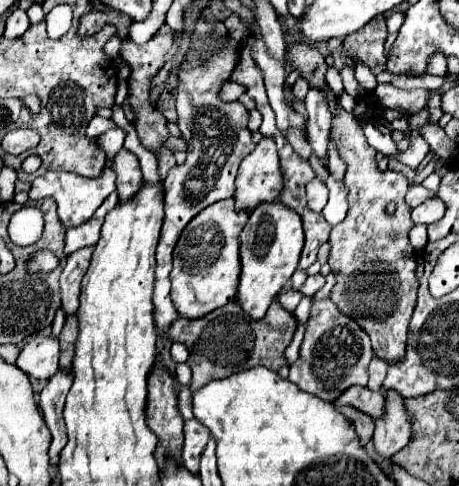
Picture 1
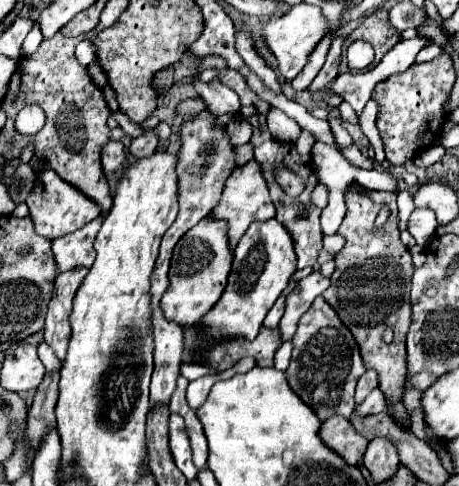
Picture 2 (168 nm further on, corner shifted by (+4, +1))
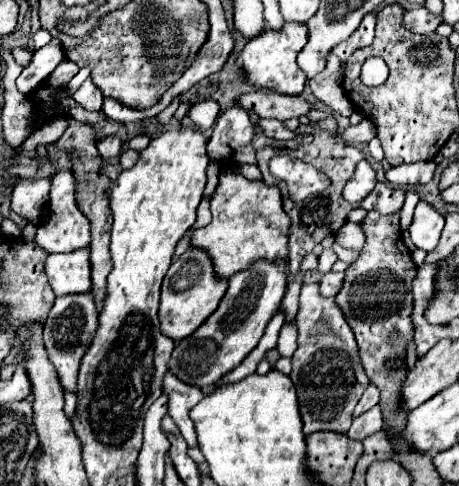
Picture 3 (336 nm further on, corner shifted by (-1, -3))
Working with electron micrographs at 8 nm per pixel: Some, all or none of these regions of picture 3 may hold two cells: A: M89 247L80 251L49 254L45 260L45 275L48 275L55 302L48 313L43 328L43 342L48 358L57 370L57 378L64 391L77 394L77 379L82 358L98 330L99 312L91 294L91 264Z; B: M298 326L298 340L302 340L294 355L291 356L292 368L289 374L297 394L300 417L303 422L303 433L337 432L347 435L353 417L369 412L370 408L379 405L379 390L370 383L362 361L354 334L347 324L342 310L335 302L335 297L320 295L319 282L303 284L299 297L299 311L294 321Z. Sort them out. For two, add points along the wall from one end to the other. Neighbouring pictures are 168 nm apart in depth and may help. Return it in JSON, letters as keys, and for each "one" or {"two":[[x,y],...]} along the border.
{"A":{"two":[[90,291],[83,294],[66,294],[55,297]]},"B":{"two":[[370,383],[361,393],[359,400],[355,404],[352,412],[353,416]]}}

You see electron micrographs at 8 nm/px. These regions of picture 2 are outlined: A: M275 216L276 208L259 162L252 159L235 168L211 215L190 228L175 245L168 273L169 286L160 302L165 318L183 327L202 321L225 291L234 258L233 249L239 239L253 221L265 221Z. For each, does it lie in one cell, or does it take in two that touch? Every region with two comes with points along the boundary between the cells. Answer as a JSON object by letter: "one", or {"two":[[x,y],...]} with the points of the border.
{"A":{"two":[[209,215],[224,219],[227,222],[227,238],[232,249]]}}

